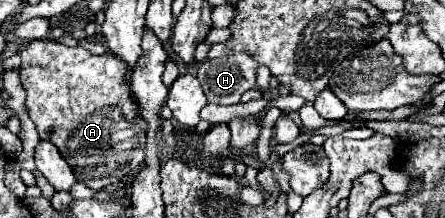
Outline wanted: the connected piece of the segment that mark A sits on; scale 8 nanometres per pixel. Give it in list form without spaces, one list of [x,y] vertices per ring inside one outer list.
[[[32,40],[22,48],[20,56],[20,82],[26,90],[28,116],[36,124],[40,138],[52,142],[62,152],[78,182],[92,190],[102,190],[128,178],[144,164],[148,124],[140,116],[136,96],[128,84],[128,68],[120,58],[112,52],[98,56],[82,46],[66,47],[54,40]]]

